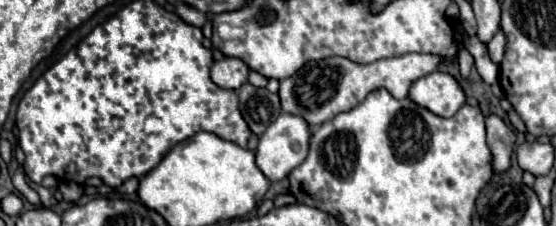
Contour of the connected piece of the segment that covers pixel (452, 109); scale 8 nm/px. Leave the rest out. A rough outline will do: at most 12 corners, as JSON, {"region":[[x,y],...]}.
{"region":[[439,70],[419,78],[409,98],[443,118],[465,104],[465,92]]}

